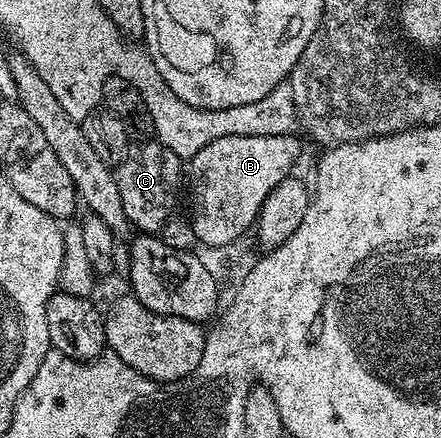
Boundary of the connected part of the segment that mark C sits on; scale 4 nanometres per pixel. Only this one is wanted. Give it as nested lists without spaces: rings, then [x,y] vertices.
[[[146,141],[143,147],[129,152],[126,158],[116,167],[116,178],[120,189],[120,201],[124,201],[124,213],[127,215],[131,228],[142,233],[161,232],[166,220],[175,214],[174,206],[178,203],[178,186],[184,183],[184,163],[172,149],[157,141]]]

